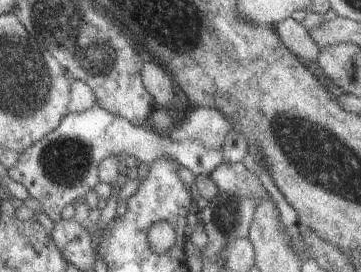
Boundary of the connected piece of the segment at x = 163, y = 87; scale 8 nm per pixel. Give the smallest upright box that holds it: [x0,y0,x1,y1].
[140,59,176,109]

